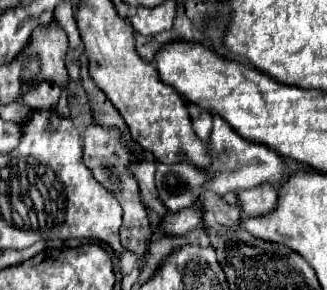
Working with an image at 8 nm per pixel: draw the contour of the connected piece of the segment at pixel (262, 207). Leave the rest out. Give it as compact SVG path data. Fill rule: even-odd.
M260 184L250 190L240 190L238 200L248 216L262 216L276 206L278 196L272 184Z

